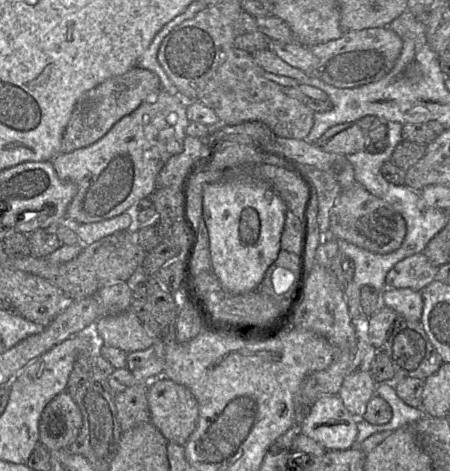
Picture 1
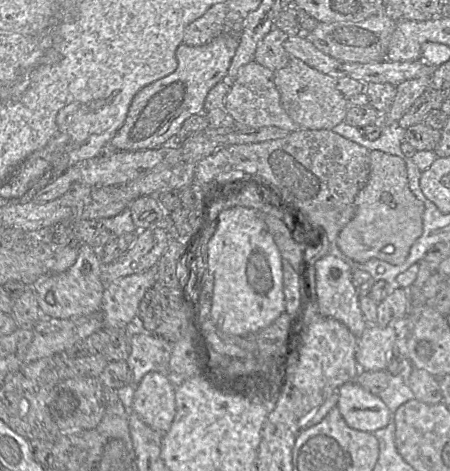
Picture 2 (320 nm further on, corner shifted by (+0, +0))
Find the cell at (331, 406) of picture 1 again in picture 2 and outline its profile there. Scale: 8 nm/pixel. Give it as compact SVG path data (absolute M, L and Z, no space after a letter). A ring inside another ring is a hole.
M356 381L341 385L338 395L336 406L352 429L374 432L392 421L393 413L381 398L366 391Z

